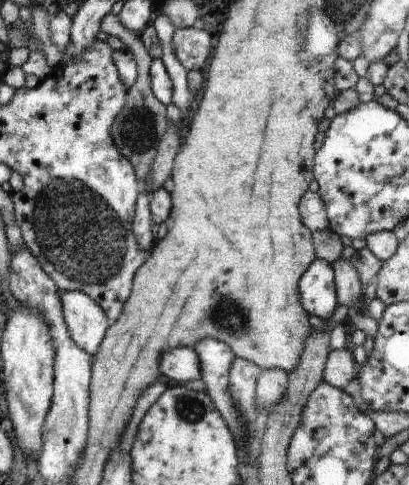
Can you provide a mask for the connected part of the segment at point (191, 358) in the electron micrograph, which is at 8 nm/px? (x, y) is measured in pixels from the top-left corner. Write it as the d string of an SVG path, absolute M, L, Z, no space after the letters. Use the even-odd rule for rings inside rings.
M192 347L174 348L164 354L162 371L174 382L202 379L199 356Z

